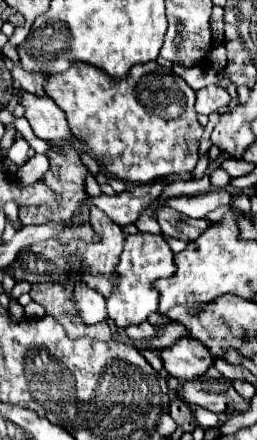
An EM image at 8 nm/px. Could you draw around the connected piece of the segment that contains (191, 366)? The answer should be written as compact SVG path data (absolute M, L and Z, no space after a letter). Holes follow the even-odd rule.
M181 335L181 339L177 339L171 347L163 349L161 359L167 373L181 381L201 377L215 361L203 343L189 335ZM183 373L189 373L189 377L183 377Z

